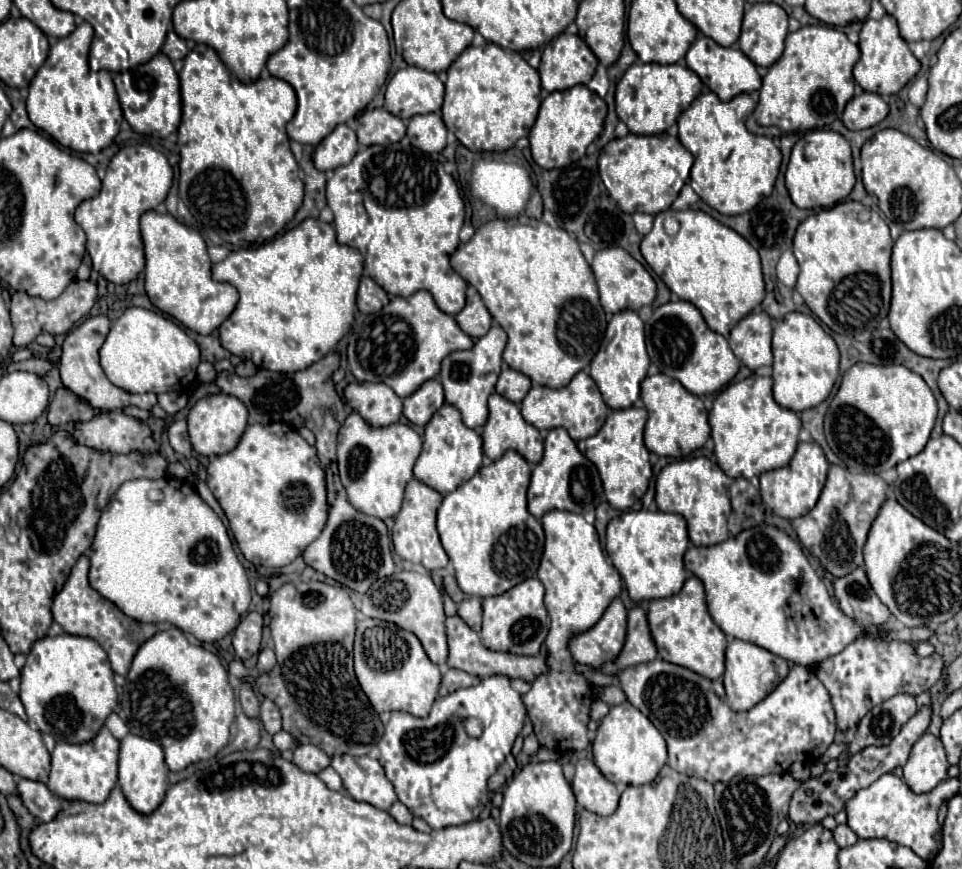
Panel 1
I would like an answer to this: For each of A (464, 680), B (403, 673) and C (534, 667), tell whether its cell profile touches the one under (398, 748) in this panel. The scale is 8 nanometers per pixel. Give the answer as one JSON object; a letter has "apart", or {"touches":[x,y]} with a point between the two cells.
{"A":{"touches":[453,691]},"B":{"touches":[413,714]},"C":{"touches":[503,674]}}

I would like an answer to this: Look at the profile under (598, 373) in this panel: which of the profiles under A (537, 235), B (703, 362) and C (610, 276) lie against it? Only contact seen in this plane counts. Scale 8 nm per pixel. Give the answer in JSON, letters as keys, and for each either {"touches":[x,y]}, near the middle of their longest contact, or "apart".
{"A":{"touches":[592,360]},"B":{"touches":[645,343]},"C":{"touches":[625,309]}}

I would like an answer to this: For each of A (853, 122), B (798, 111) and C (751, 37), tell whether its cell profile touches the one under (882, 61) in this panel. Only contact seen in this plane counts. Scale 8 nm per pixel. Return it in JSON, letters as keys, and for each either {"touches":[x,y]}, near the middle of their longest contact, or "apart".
{"A":{"touches":[873,92]},"B":{"touches":[855,64]},"C":"apart"}

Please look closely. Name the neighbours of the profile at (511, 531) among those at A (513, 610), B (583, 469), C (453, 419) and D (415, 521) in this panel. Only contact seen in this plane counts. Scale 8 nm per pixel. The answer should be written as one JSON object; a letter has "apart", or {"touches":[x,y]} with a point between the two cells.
{"A":{"touches":[510,588]},"B":{"touches":[526,497]},"C":{"touches":[465,481]},"D":{"touches":[439,535]}}

